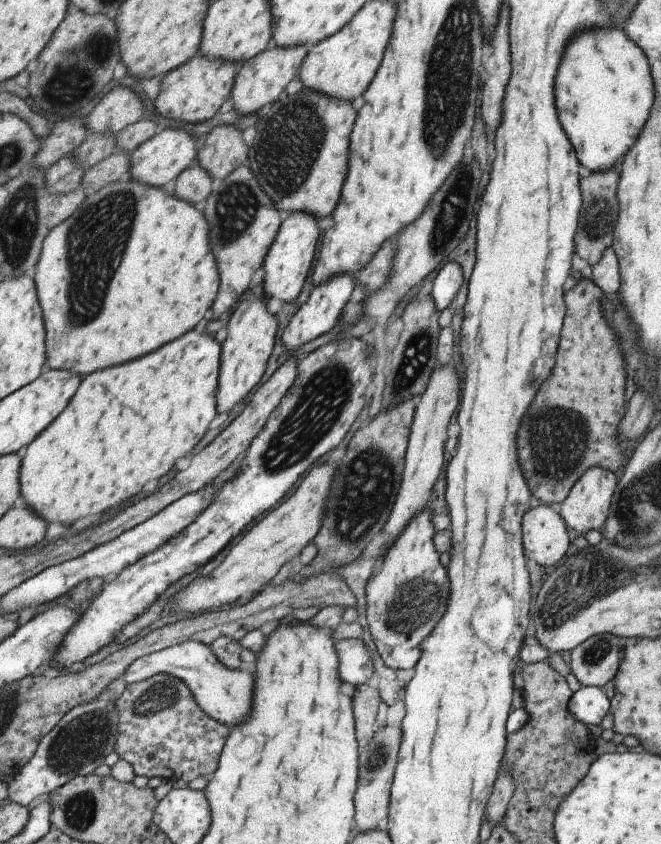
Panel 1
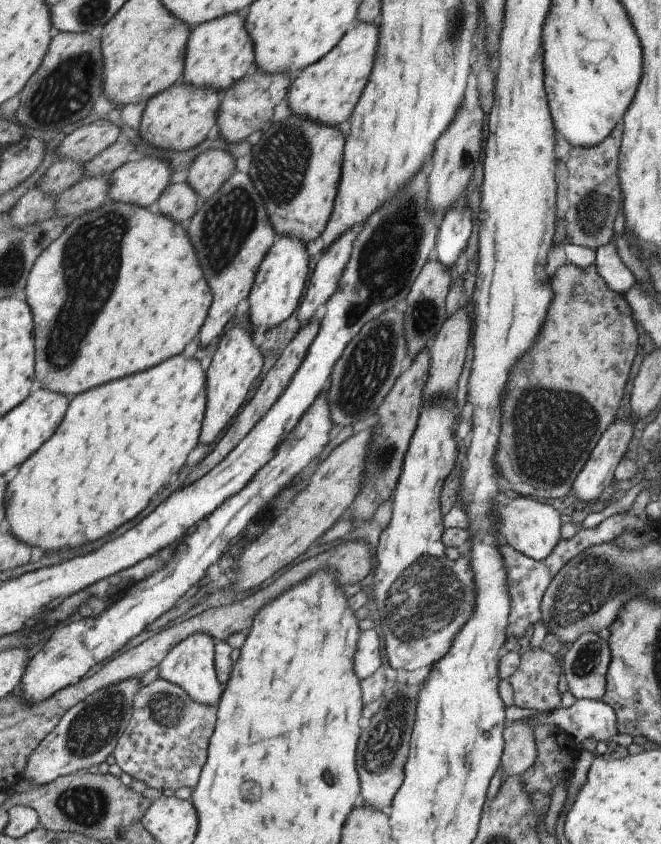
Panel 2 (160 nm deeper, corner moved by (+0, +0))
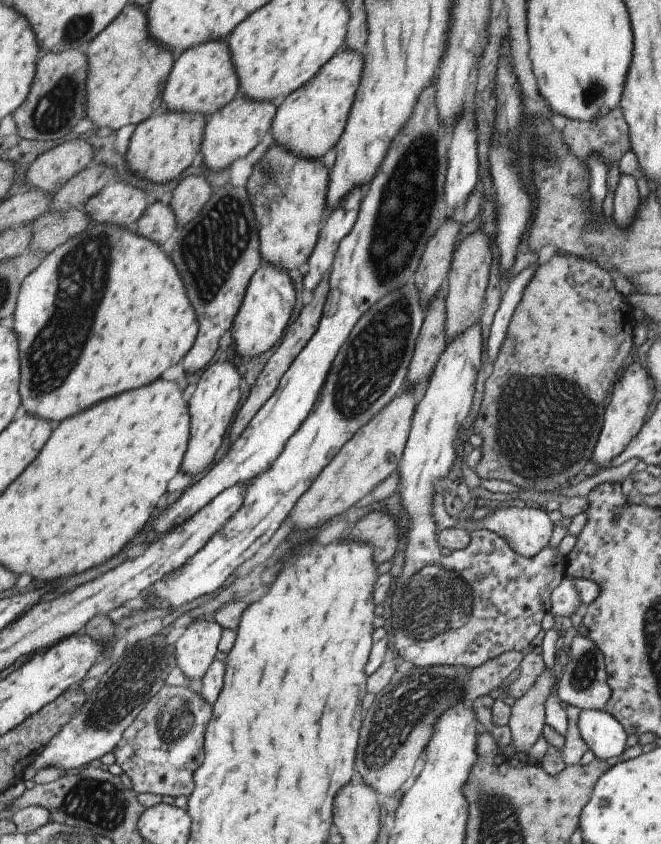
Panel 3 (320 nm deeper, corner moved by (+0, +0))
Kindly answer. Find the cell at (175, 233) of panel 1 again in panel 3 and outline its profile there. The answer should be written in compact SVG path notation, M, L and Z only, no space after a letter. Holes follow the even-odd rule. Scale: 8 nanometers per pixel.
M93 222L91 227L82 235L73 237L49 256L43 257L41 264L22 284L14 316L15 332L19 336L21 356L23 356L21 396L23 396L23 406L29 414L35 414L35 416L41 414L41 418L51 420L51 422L63 422L75 414L85 412L87 408L91 408L91 406L95 406L107 398L113 398L113 396L119 396L123 392L137 390L141 386L155 382L157 378L161 378L165 374L165 370L169 366L179 364L191 352L191 348L194 348L195 342L198 340L201 324L199 324L199 318L191 306L191 300L189 300L187 290L183 286L180 272L177 272L171 258L167 258L163 254L163 250L165 251L167 248L169 246L161 247L157 243L139 236L134 228L126 229L107 222L103 224Z

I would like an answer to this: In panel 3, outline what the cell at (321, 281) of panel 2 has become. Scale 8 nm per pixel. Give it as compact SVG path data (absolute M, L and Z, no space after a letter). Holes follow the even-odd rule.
M355 188L338 207L330 211L320 232L314 254L310 256L309 270L302 278L305 289L313 292L325 276L329 276L340 242L357 222L360 204L361 188Z

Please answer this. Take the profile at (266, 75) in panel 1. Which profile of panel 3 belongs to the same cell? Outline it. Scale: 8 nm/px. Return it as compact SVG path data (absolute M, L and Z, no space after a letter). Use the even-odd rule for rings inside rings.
M239 92L233 102L209 118L200 152L204 166L210 173L214 175L215 172L231 168L239 159L249 156L259 142L263 142L263 136L269 132L269 128L272 128L276 110L277 107L273 108L271 103L250 101Z

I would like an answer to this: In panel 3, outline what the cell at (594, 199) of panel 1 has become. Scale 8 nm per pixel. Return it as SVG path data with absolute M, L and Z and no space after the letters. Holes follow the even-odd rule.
M615 107L607 114L595 117L590 121L580 121L567 118L562 128L565 144L570 148L572 155L577 155L583 162L591 151L597 152L603 158L606 166L612 160L619 160L620 156L629 149L627 126L621 116L621 110Z

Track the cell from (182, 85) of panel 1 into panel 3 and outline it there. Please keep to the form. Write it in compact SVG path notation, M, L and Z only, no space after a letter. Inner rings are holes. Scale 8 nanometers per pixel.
M163 107L149 120L136 126L125 156L126 166L141 180L167 184L179 178L197 158L202 149L207 117L191 113L172 113Z

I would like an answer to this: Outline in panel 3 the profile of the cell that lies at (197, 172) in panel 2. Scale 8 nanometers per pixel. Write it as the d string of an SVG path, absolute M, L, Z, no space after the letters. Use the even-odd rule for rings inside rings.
M189 176L178 184L169 200L179 231L195 220L211 197L211 184L205 176Z

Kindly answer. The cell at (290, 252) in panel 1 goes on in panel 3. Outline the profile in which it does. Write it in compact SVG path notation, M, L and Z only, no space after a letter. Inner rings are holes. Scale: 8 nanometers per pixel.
M265 261L251 279L249 290L232 329L234 348L243 356L261 356L269 352L285 334L293 310L297 304L297 292L286 270Z

